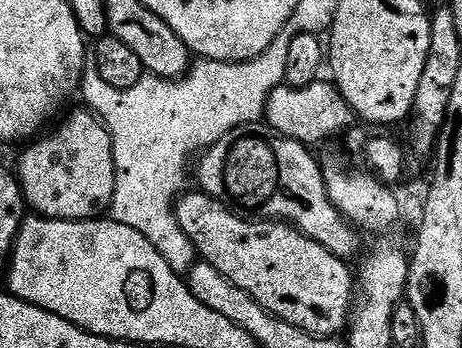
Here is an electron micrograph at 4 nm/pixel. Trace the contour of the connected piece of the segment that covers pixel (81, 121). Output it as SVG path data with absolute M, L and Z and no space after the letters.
M81 110L72 112L66 120L63 118L51 135L35 138L18 159L18 185L35 216L43 219L92 219L101 216L105 212L102 210L105 207L107 210L114 202L118 170L114 164L110 131L93 111Z

